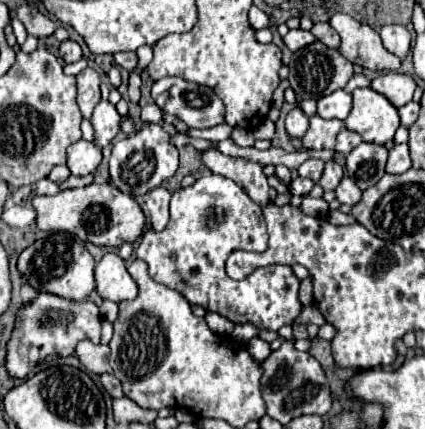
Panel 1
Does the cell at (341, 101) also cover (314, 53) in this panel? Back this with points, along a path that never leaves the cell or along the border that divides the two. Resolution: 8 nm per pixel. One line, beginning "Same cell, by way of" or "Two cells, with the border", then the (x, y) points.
Two cells, with the border (317, 101), (323, 98), (323, 96), (328, 96), (329, 94), (332, 94), (333, 92), (335, 92), (335, 90), (345, 89)

